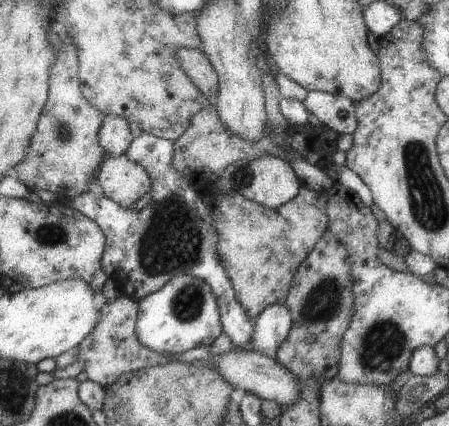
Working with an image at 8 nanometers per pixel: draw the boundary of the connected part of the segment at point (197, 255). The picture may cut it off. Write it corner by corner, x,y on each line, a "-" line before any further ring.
144,132
131,140
126,153
122,155
140,165
151,178
151,199
146,206
140,210
125,209
97,190
76,195
66,201
68,206
98,224
105,234
106,246
101,262
107,278
113,280
120,295
131,297
137,302
162,288
176,275
189,274
200,278
208,283
218,300
223,332
230,337
236,349
246,350
251,341
255,319
247,314
235,297
231,279
223,269
217,250
218,232
211,222
211,208
216,198
206,198
210,194
218,194
217,175
210,174
208,182
195,180
189,184
186,175
172,166
174,142

